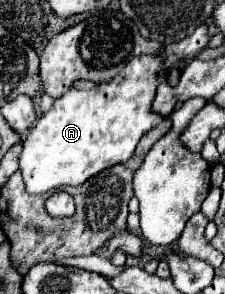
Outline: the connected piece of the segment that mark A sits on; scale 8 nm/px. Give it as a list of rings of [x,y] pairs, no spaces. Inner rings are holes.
[[[199,26],[191,36],[183,38],[175,46],[163,46],[163,50],[167,50],[167,62],[155,62],[155,58],[139,56],[127,62],[115,80],[101,84],[97,90],[73,88],[57,98],[23,140],[19,170],[27,192],[45,194],[57,190],[59,186],[81,186],[101,170],[127,162],[141,136],[161,122],[157,114],[151,114],[155,88],[161,82],[167,82],[173,66],[177,66],[183,58],[185,62],[191,62],[207,46],[207,42],[207,26]],[[155,70],[165,70],[163,78],[155,78]]]

